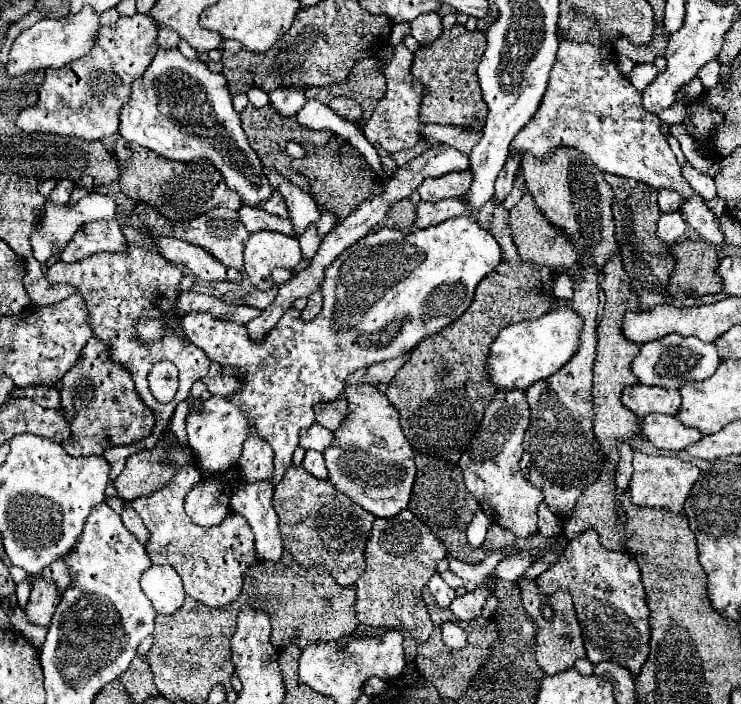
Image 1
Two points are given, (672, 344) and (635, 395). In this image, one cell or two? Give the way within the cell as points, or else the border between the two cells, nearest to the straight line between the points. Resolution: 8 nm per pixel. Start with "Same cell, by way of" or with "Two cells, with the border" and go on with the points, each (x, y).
Two cells, with the border (640, 384), (645, 384), (646, 386), (657, 386), (660, 388), (666, 388), (666, 390), (679, 390)

